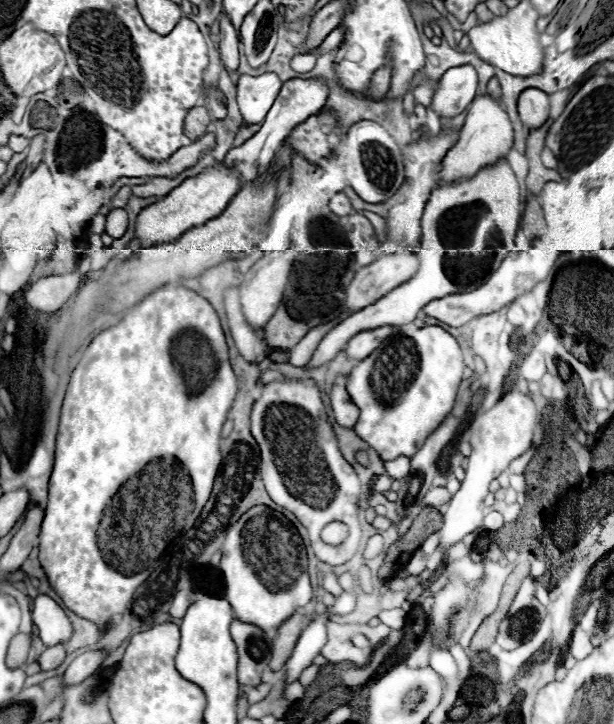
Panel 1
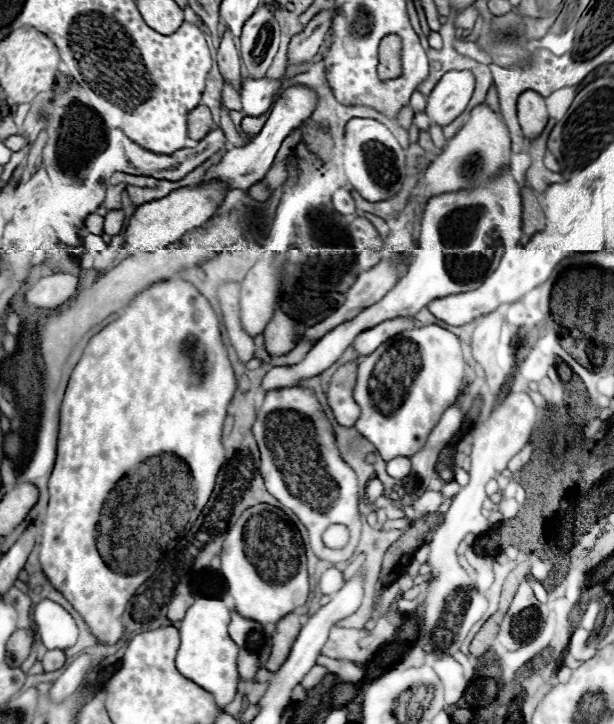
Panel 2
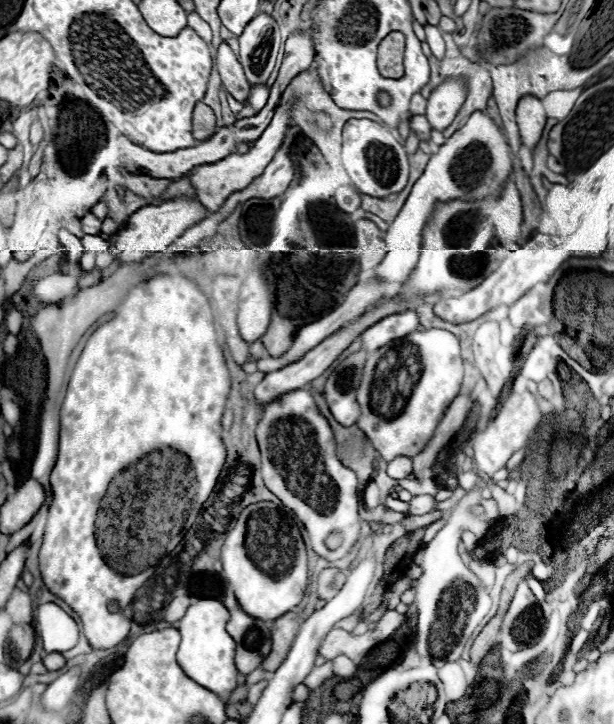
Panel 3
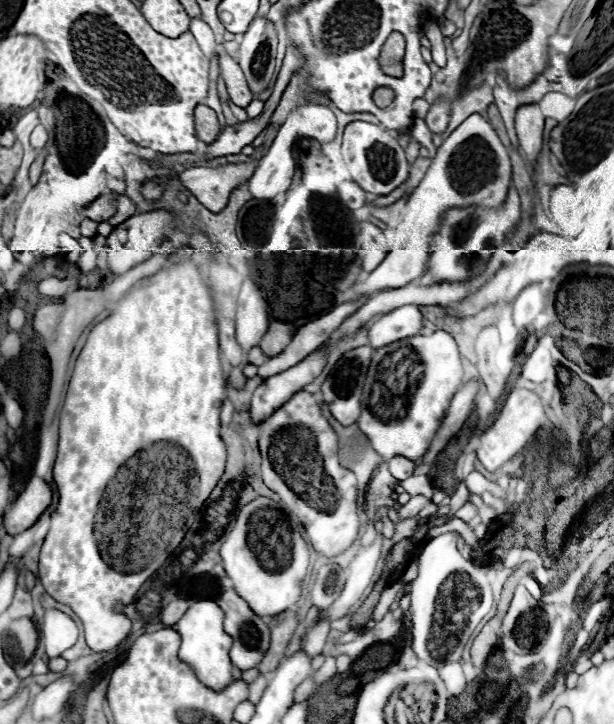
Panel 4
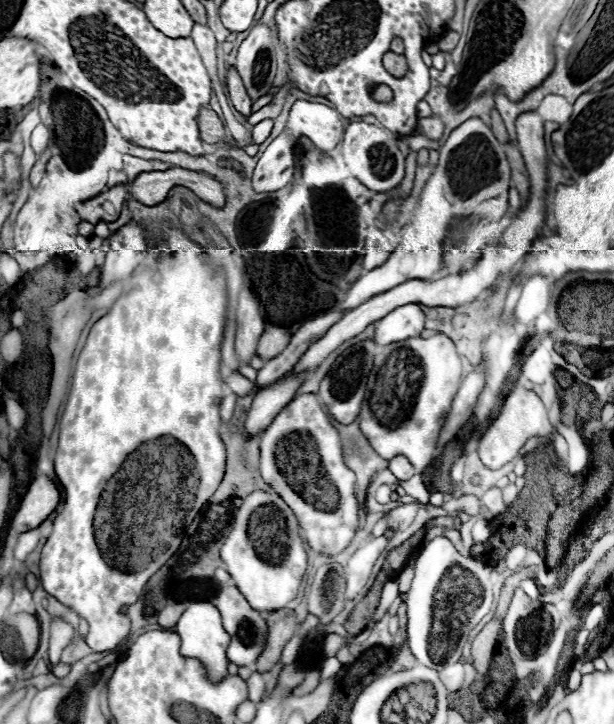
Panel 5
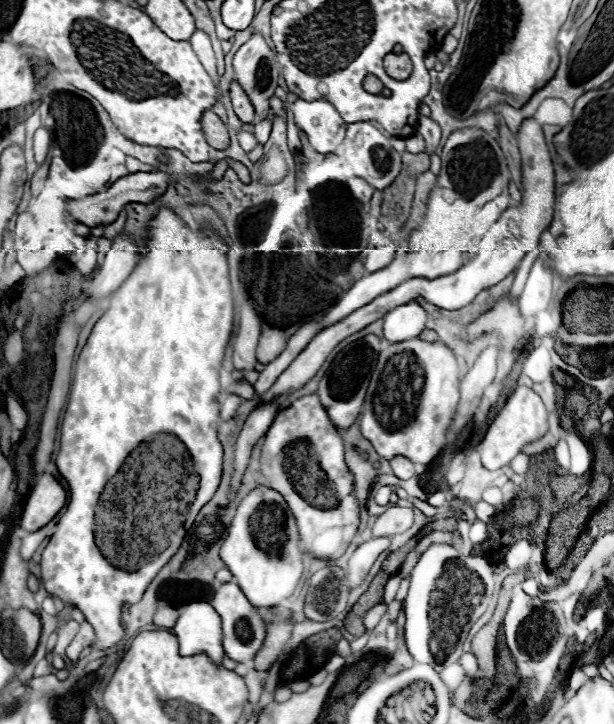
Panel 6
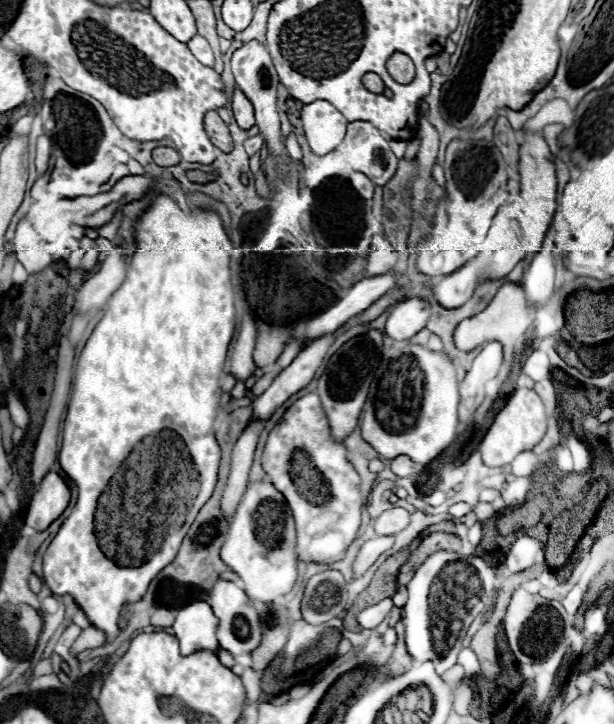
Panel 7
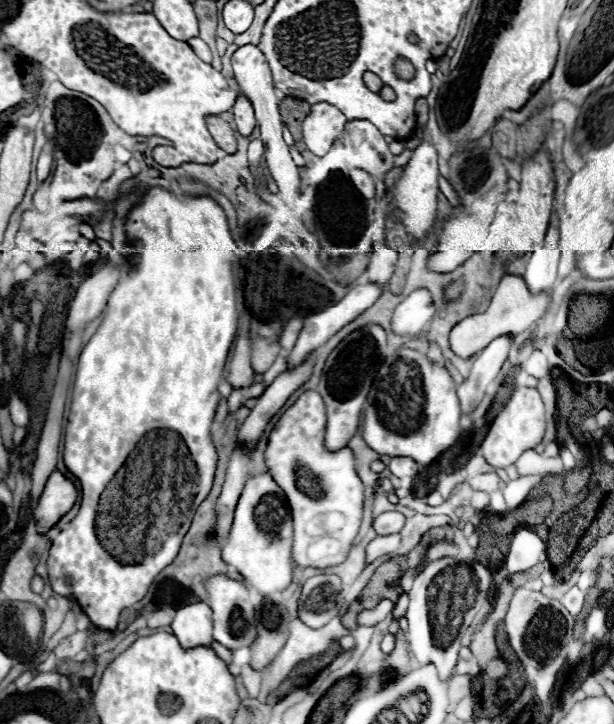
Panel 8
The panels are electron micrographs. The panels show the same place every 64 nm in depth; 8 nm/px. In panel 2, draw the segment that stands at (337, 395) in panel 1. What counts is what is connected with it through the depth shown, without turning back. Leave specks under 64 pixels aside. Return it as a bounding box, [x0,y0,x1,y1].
[326,362,360,426]

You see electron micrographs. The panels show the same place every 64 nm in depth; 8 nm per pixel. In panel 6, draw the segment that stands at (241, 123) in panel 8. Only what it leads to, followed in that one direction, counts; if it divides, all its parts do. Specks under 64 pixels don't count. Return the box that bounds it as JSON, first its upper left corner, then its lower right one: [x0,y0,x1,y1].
[230,80,254,124]

